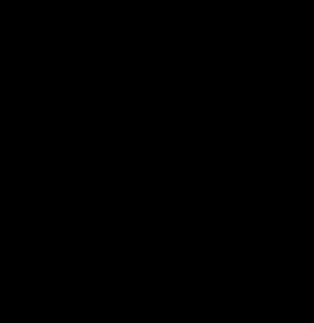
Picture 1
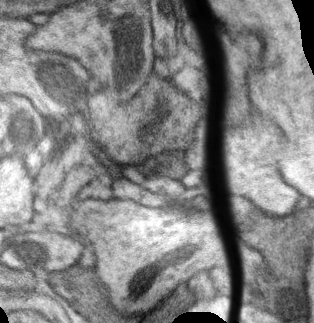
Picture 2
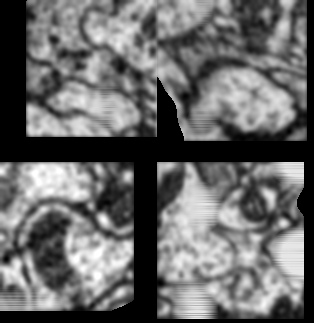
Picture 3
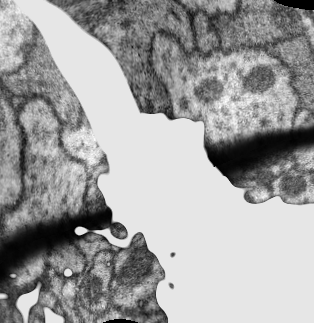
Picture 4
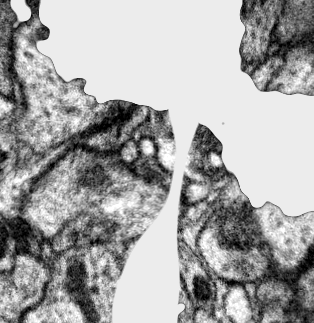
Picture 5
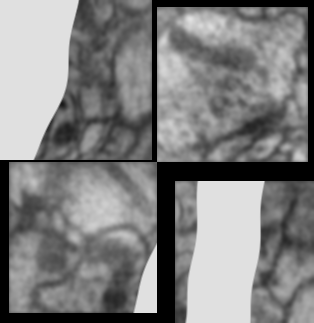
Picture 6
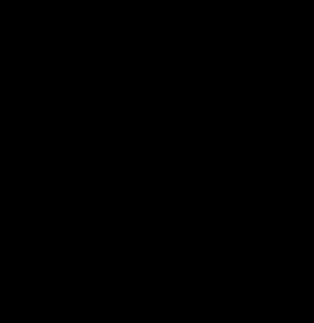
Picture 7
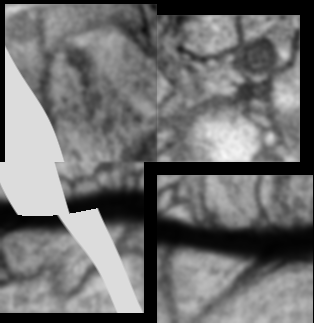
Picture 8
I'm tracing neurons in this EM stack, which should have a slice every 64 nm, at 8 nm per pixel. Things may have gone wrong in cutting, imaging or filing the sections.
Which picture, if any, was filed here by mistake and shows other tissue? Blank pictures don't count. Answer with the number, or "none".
none

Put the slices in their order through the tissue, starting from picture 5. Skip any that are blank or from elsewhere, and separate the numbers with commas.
5, 8, 6, 3, 2, 4

